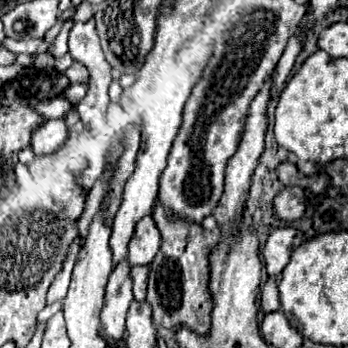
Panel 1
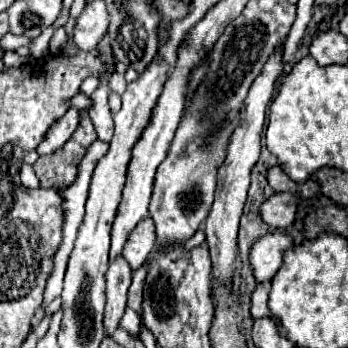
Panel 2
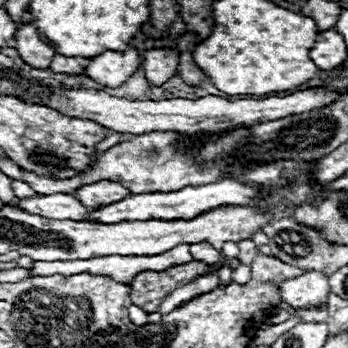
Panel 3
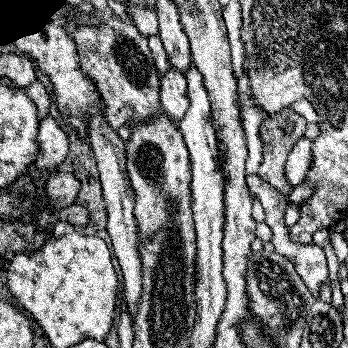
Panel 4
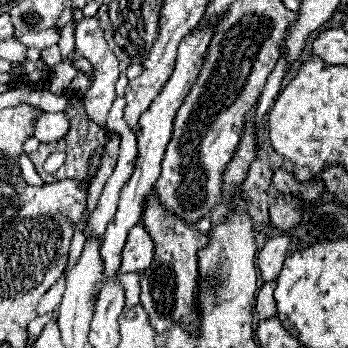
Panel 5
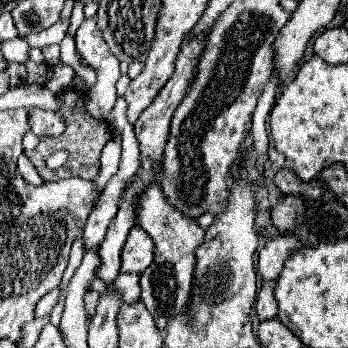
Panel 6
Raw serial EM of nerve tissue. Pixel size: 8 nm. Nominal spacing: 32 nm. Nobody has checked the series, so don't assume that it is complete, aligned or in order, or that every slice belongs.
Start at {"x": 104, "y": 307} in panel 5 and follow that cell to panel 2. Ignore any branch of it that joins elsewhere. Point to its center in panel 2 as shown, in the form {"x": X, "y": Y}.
{"x": 119, "y": 276}

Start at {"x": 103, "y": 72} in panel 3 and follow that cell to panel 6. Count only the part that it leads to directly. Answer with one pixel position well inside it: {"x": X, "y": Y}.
{"x": 272, "y": 257}

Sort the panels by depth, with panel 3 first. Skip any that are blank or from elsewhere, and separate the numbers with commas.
3, 2, 4, 1, 5, 6

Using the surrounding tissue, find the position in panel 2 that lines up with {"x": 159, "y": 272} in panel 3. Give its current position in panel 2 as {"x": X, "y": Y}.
{"x": 75, "y": 166}

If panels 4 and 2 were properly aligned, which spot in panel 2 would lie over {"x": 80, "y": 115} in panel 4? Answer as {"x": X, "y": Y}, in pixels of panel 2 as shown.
{"x": 233, "y": 268}

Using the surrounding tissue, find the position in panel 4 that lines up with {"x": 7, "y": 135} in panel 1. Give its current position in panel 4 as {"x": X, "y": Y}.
{"x": 339, "y": 145}

